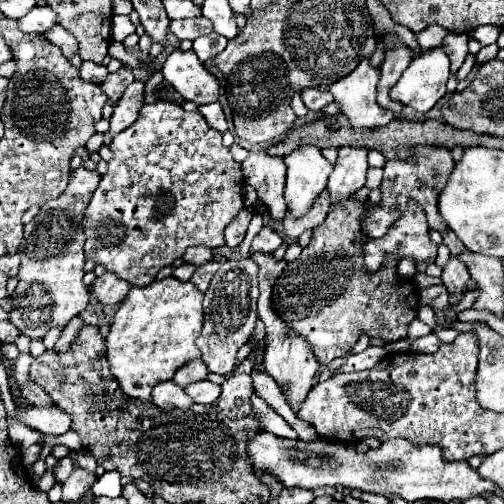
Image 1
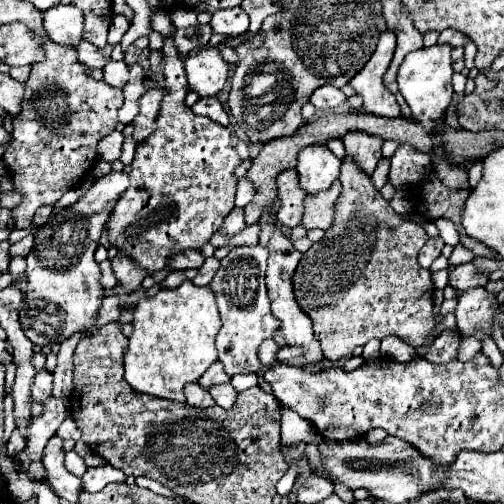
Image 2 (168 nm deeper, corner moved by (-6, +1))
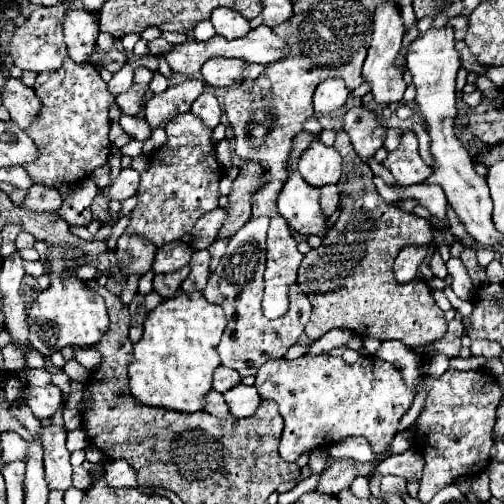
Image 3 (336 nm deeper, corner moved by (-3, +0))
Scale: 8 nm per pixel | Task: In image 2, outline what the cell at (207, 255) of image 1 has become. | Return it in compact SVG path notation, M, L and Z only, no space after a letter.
M188 249L168 259L168 269L200 269L200 263L204 263L204 255L198 249Z

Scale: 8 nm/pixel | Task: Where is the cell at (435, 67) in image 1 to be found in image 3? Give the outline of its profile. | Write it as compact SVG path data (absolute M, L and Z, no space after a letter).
M449 26L445 28L429 28L425 36L415 40L407 50L407 70L413 76L413 86L417 90L415 104L427 124L427 132L431 138L429 152L435 160L433 174L427 178L429 184L439 184L443 192L447 194L449 204L457 212L457 216L463 220L469 236L479 246L497 246L501 240L501 234L493 228L491 222L491 198L485 178L477 176L473 170L473 160L469 152L463 148L463 144L455 138L453 120L457 116L455 110L455 76L459 70L459 54L455 50L455 38L453 30Z

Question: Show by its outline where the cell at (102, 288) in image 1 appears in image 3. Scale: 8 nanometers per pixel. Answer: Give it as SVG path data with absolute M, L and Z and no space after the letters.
M123 234L117 240L117 248L115 248L119 268L125 276L133 276L133 274L143 276L145 272L149 272L155 252L157 248L153 248L153 244L129 234Z

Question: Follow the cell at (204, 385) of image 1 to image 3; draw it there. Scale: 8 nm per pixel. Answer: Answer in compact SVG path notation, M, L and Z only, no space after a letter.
M237 384L229 392L225 392L223 398L229 406L229 412L237 418L251 416L257 410L257 404L261 402L261 396L257 394L255 386L245 386L245 384Z

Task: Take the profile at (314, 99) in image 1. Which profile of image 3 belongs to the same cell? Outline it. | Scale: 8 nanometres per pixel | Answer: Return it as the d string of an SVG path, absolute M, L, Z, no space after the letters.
M329 78L325 82L321 82L313 94L313 108L315 108L315 114L317 116L323 116L323 114L329 114L329 112L335 112L339 110L347 98L349 98L349 90L345 88L343 80L341 78Z

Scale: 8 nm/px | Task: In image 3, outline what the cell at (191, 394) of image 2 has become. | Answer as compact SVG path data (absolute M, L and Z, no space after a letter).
M211 390L211 392L207 392L207 394L203 396L203 410L209 412L209 414L213 414L213 416L217 416L217 418L229 414L229 408L227 408L223 396L217 394L215 390Z

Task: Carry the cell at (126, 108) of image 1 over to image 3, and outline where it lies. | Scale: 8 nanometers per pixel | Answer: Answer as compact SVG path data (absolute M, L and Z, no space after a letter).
M185 80L179 86L169 86L161 94L153 94L145 104L145 120L151 128L165 128L165 124L181 114L189 112L195 98L203 92L203 84L199 80Z

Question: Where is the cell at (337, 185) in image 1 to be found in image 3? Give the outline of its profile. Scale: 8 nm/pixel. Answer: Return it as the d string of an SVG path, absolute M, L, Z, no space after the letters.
M361 106L351 108L345 114L343 130L349 134L351 144L363 162L373 158L373 154L383 146L383 138L387 134L387 130L377 124L375 114Z

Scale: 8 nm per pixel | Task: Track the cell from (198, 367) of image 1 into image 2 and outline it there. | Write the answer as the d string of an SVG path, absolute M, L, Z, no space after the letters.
M216 361L216 363L212 363L210 367L208 367L208 371L200 377L200 381L198 381L204 389L210 389L212 385L222 385L222 383L230 383L230 377L226 375L226 371L224 371L224 367L222 367L222 363L220 361Z

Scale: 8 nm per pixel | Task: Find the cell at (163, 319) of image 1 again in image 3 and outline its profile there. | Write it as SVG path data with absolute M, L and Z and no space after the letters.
M179 290L175 298L161 300L145 316L143 338L133 348L133 360L129 364L131 394L149 406L179 412L203 410L201 396L211 390L211 376L219 366L217 344L225 324L223 308L207 302L201 292Z

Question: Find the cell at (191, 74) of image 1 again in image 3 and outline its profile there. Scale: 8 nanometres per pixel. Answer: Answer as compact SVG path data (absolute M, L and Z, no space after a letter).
M211 58L203 64L201 76L209 86L231 86L243 82L241 66L245 60L229 60L229 58Z

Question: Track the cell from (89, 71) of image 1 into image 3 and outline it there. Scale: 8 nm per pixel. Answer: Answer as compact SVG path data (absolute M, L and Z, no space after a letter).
M125 64L117 74L113 74L113 78L109 80L109 92L111 94L123 94L131 88L133 82L133 68L129 64Z

